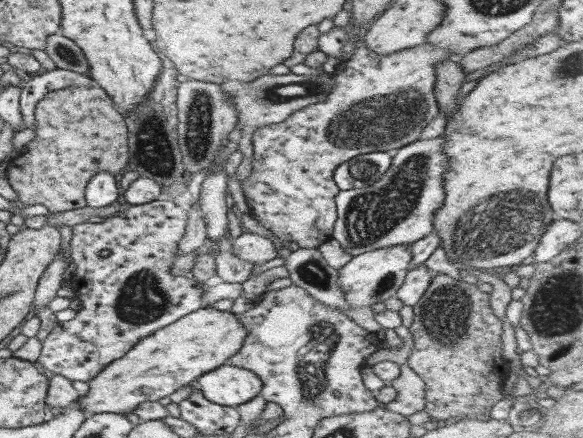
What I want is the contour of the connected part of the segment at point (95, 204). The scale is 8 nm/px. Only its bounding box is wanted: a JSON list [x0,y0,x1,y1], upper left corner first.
[84,172,119,208]

